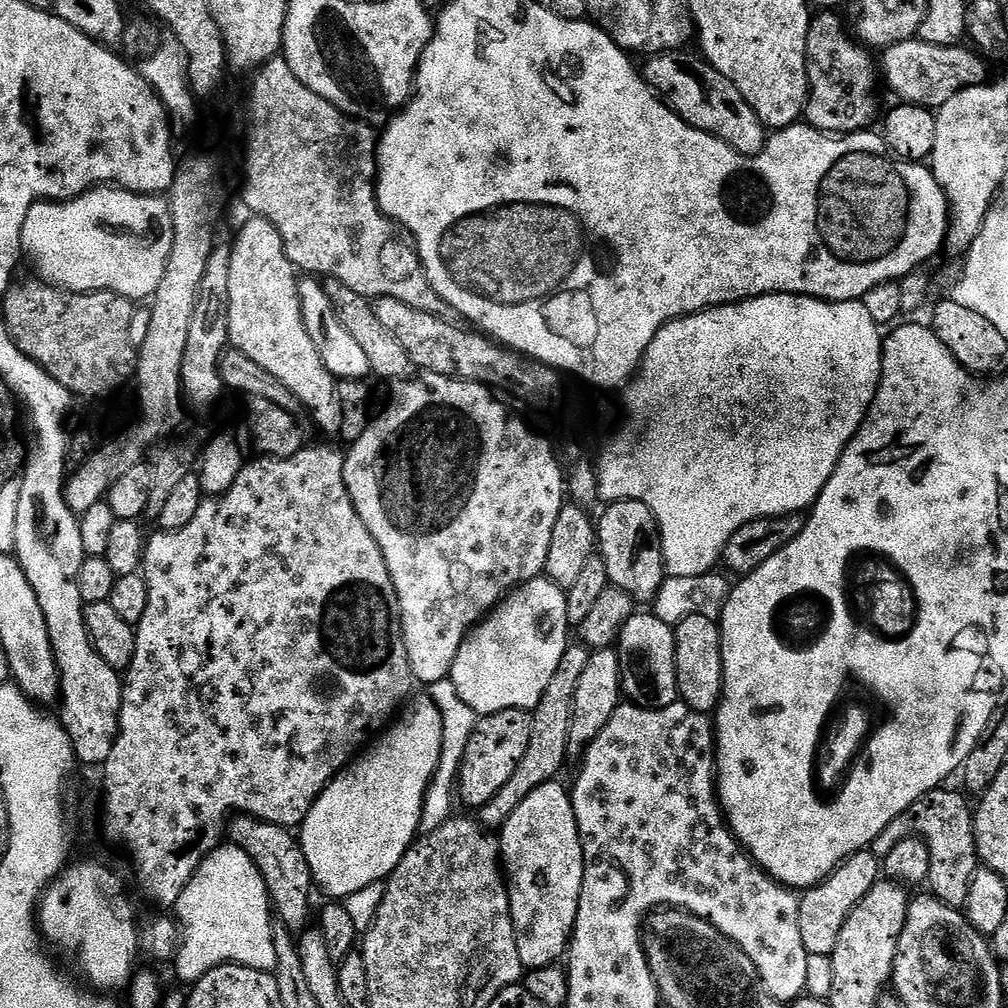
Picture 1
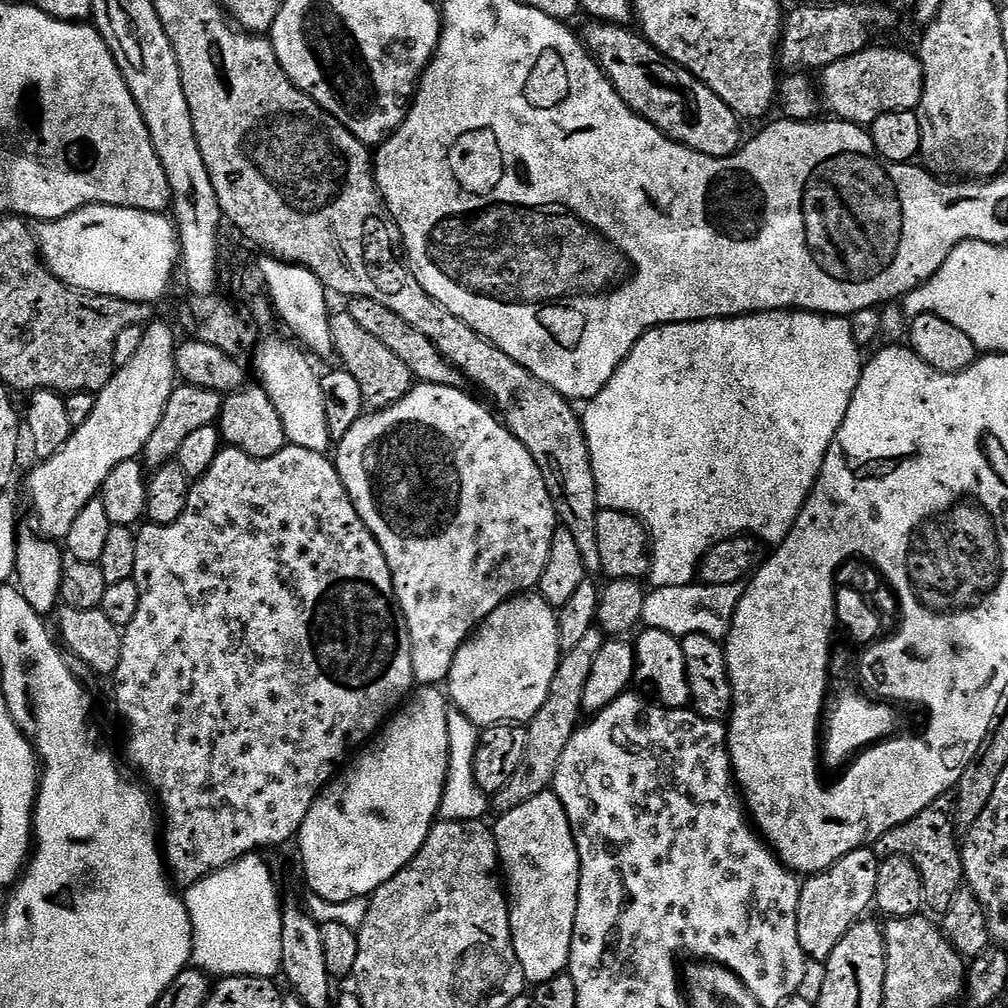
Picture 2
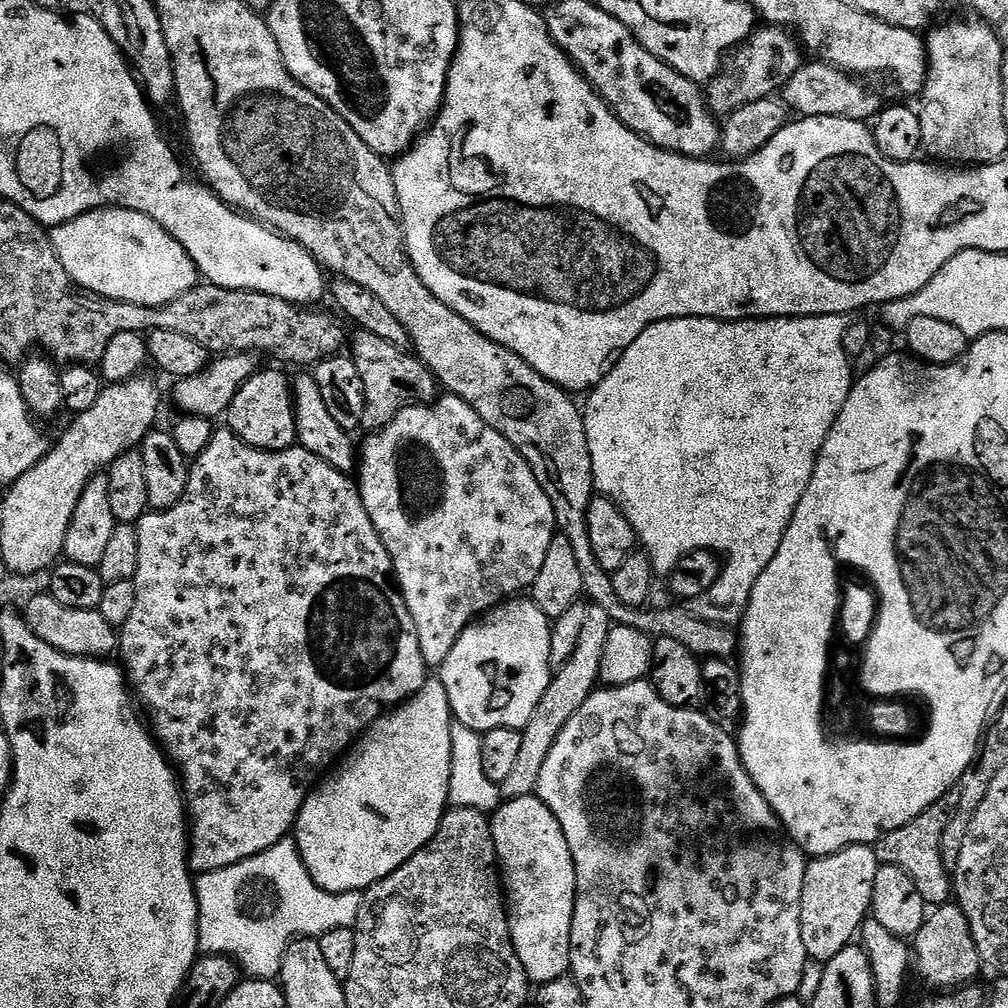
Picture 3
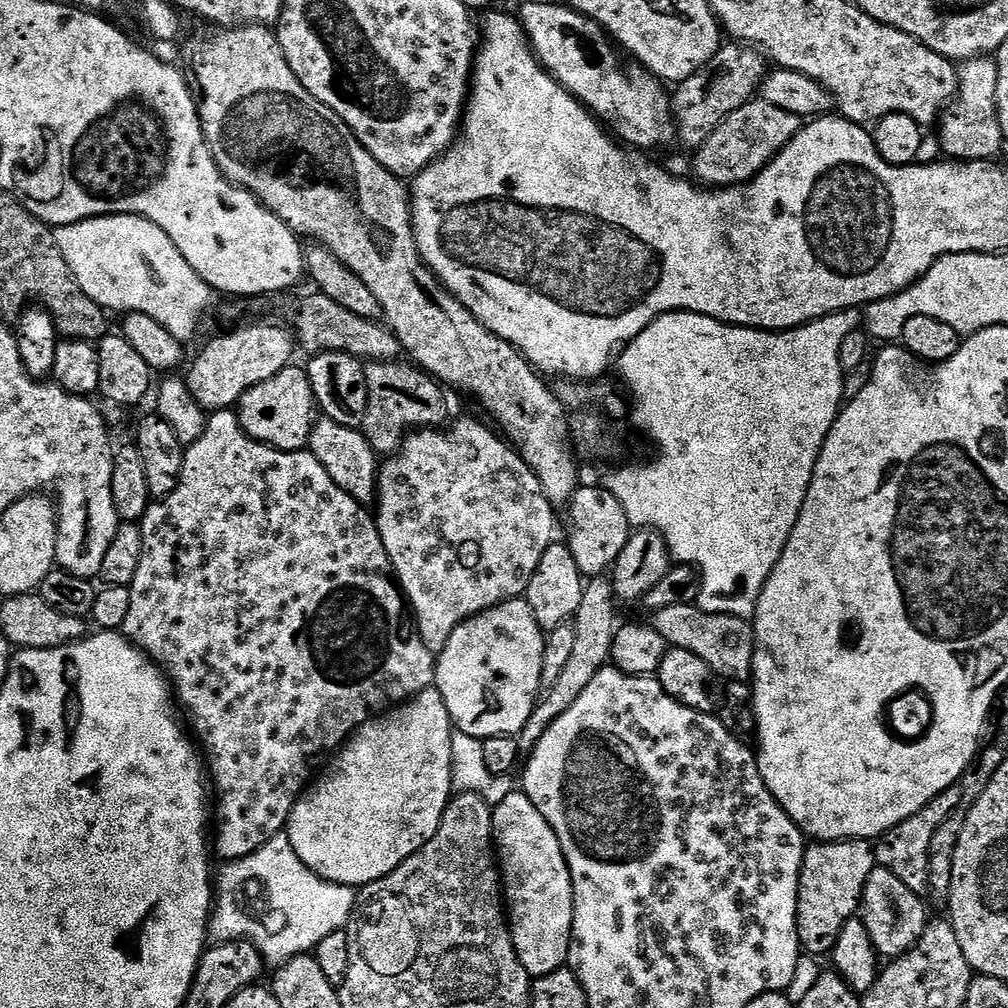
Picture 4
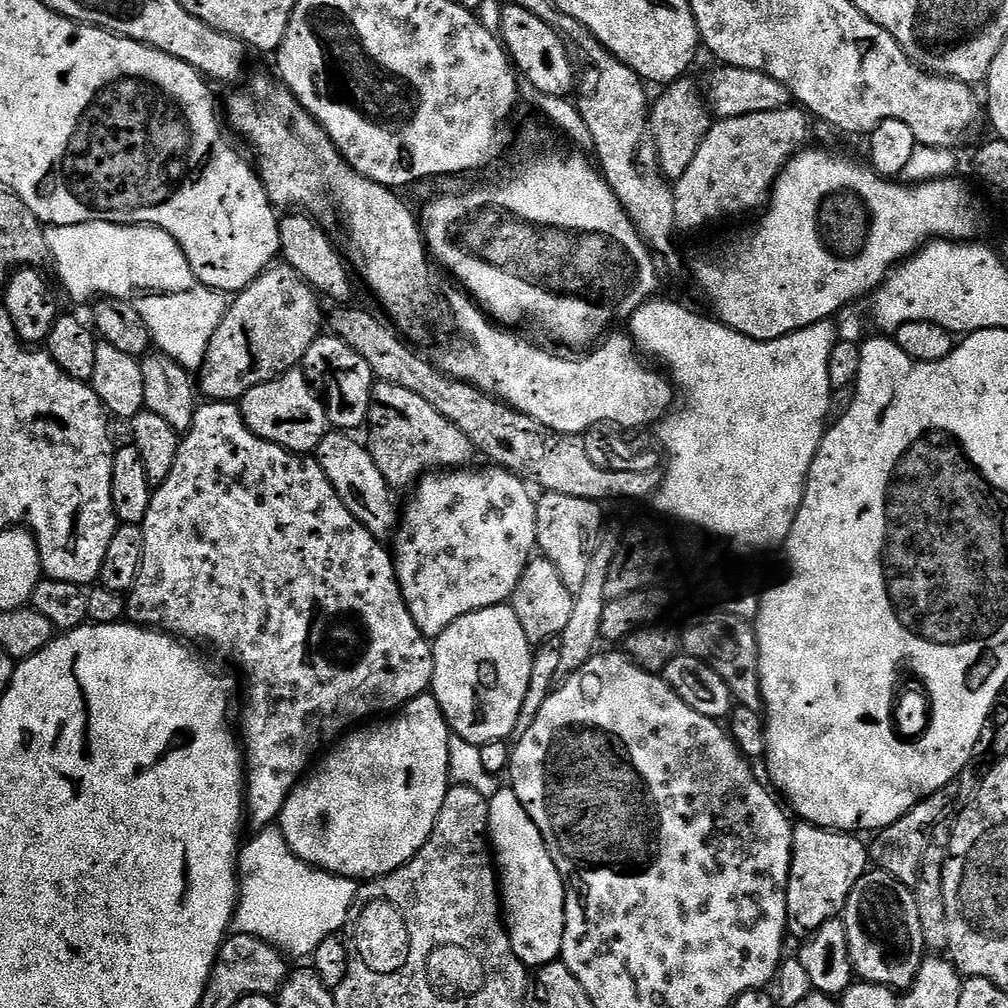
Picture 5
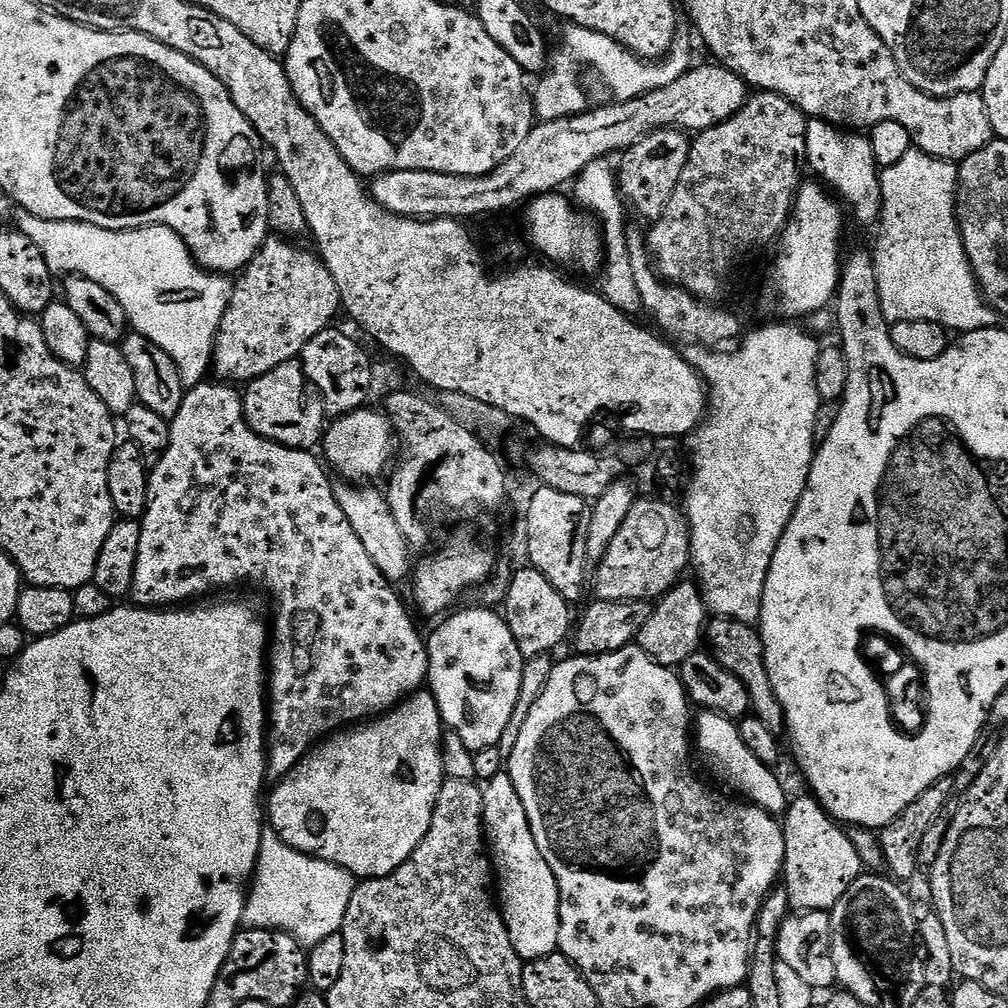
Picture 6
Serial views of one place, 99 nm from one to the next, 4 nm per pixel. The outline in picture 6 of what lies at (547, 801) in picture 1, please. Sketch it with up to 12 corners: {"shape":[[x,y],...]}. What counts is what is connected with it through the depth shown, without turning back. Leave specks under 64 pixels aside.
{"shape":[[502,771],[483,789],[498,907],[525,962],[560,947],[560,891]]}

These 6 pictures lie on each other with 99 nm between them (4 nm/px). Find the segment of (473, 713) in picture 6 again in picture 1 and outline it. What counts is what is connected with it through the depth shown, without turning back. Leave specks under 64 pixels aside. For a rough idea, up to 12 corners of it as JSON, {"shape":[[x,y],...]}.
{"shape":[[513,588],[450,679],[477,717],[538,706],[570,646],[567,591]]}

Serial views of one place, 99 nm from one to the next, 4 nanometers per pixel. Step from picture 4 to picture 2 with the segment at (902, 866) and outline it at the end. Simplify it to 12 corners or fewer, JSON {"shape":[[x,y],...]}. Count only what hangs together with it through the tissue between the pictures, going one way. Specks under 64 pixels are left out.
{"shape":[[941,798],[876,841],[922,878],[936,914],[965,887],[954,804]]}

